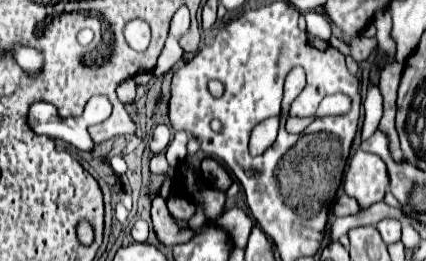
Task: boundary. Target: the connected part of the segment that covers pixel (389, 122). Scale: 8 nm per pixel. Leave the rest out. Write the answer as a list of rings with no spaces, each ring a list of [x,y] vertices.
[[[389,65],[387,69],[381,71],[381,81],[379,81],[379,89],[383,95],[383,119],[379,129],[387,133],[389,141],[391,141],[391,155],[395,161],[403,159],[403,153],[399,149],[399,139],[397,139],[397,131],[395,131],[395,99],[397,99],[397,87],[399,87],[399,77],[401,77],[403,65]]]

